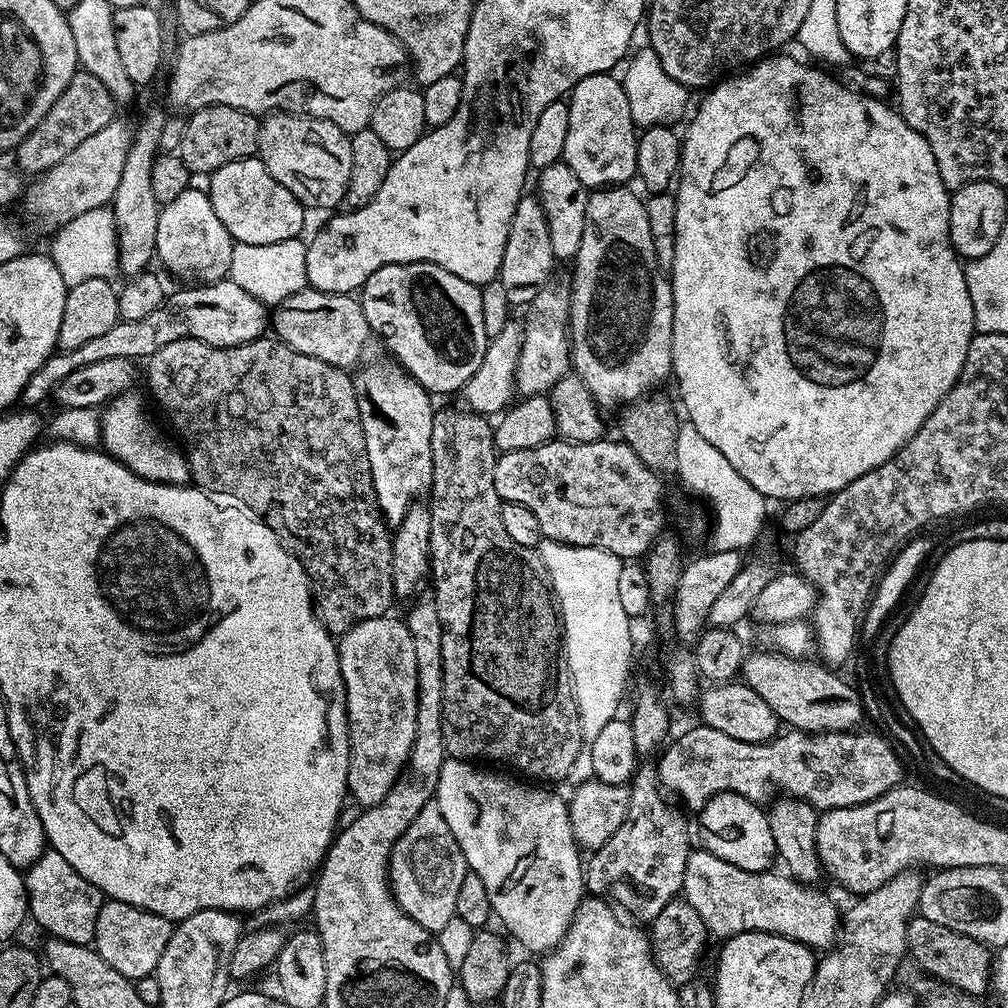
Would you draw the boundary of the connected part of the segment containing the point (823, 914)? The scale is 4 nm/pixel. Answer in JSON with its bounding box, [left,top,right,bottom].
[682,850,842,950]

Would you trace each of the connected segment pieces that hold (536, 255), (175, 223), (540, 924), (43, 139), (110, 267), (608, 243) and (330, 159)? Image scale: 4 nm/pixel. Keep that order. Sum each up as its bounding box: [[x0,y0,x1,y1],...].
[[499,195,558,306],[155,186,234,284],[434,758,586,954],[15,70,118,174],[50,207,120,286],[568,186,674,409],[258,112,352,209]]

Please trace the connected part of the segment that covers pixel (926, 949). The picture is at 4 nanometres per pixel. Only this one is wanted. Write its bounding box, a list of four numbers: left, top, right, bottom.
[906,915,994,998]

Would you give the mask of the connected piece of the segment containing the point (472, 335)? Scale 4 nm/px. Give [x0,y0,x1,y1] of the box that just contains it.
[358,262,490,394]

